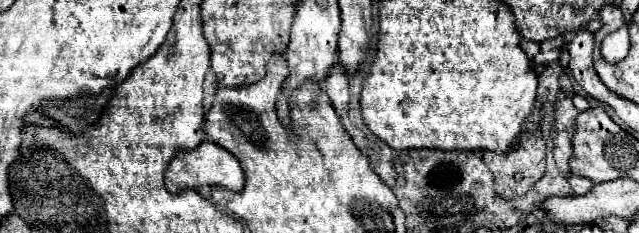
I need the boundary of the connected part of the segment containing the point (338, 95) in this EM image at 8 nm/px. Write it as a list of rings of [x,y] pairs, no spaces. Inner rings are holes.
[[[334,64],[332,72],[330,72],[326,84],[322,84],[322,88],[330,96],[336,114],[340,118],[348,118],[348,78],[346,78],[346,72],[342,72],[342,68],[338,68],[338,64]]]

